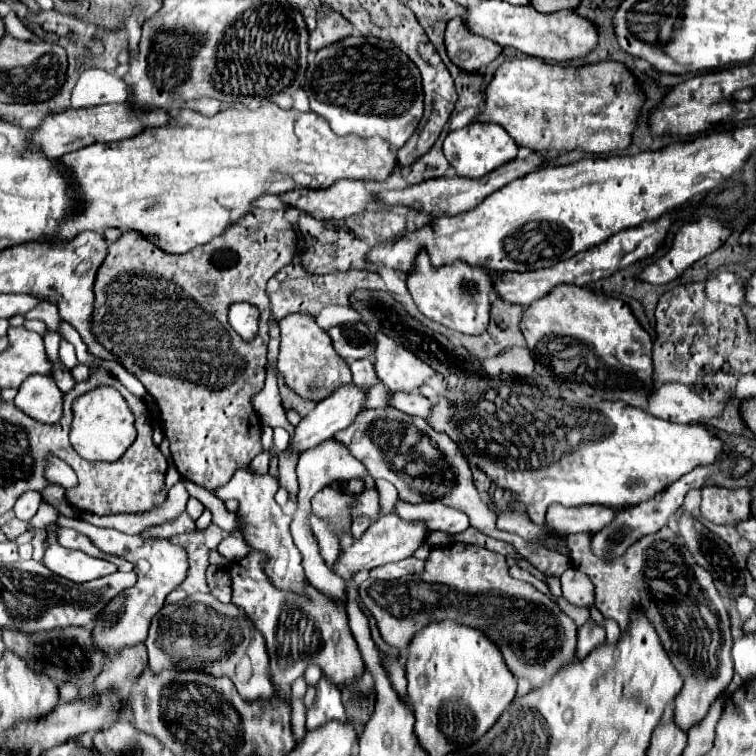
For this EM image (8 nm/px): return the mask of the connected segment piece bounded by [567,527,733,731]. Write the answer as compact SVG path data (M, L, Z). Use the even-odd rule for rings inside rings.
M669 527L645 535L617 559L595 557L591 537L585 533L567 535L573 567L589 575L595 585L595 607L603 617L611 617L621 629L627 629L629 613L637 607L655 623L673 665L685 681L675 697L675 723L687 731L705 717L709 705L727 689L733 677L729 615L713 585L713 577L691 559L691 553L677 543L677 535Z

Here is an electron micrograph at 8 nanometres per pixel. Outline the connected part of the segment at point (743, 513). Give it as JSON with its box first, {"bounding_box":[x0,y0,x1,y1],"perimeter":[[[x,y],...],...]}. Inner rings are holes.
{"bounding_box":[701,487,751,525],"perimeter":[[[703,487],[701,489],[701,513],[713,523],[735,525],[751,517],[751,495],[749,487],[725,489],[725,487]]]}

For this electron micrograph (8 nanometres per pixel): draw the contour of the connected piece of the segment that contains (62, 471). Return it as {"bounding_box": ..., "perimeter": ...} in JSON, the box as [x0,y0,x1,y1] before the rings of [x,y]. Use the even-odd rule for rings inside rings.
{"bounding_box":[45,453,77,489],"perimeter":[[[47,453],[45,479],[49,483],[53,483],[53,485],[61,485],[63,489],[77,487],[77,475],[75,475],[75,471],[65,461],[61,461],[59,457],[55,457],[53,453]]]}

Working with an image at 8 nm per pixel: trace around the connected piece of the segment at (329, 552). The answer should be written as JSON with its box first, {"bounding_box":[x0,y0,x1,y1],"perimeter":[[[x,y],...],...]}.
{"bounding_box":[309,513,341,569],"perimeter":[[[309,513],[309,527],[311,527],[311,531],[321,547],[321,557],[325,559],[329,569],[333,569],[333,559],[337,559],[337,555],[341,555],[339,537],[329,529],[329,525],[323,519],[317,519],[311,513]]]}

